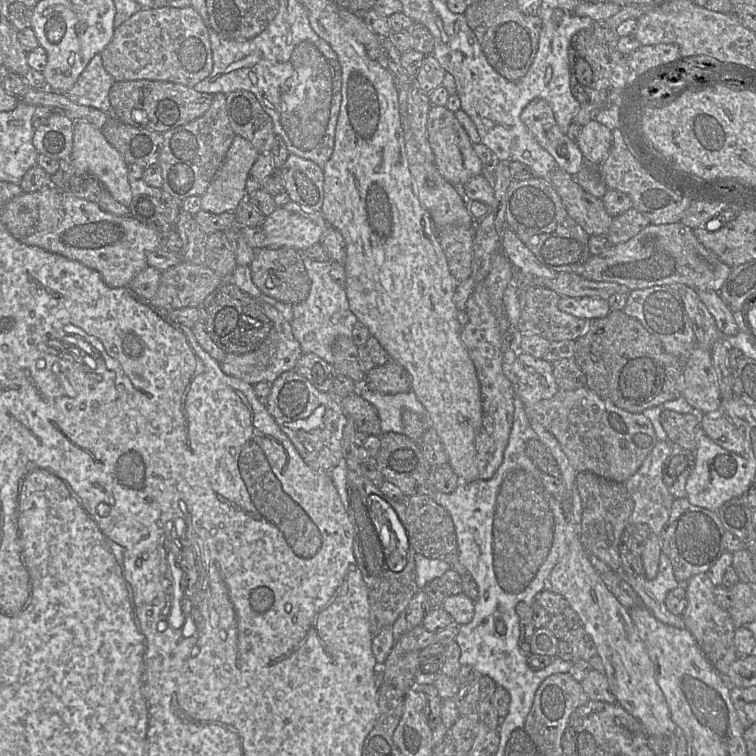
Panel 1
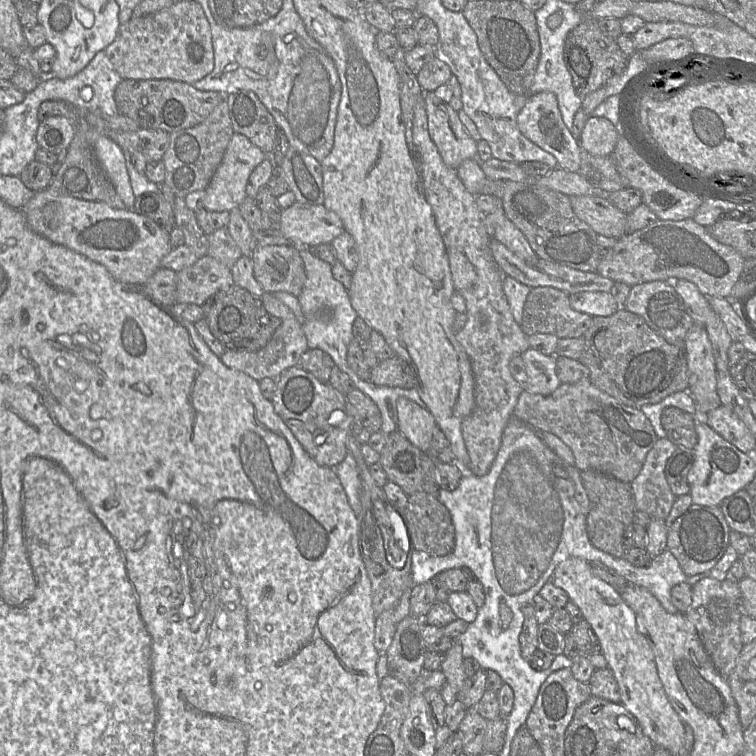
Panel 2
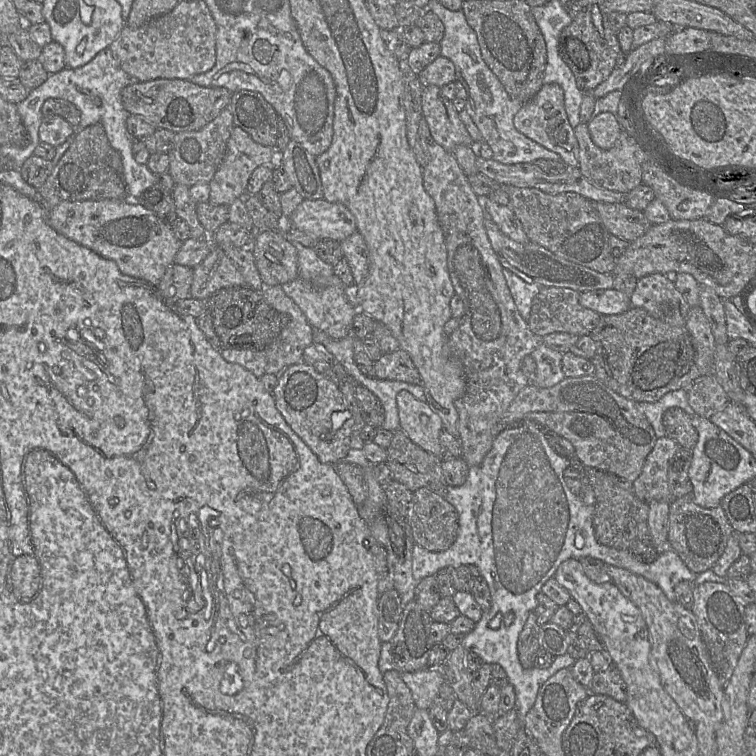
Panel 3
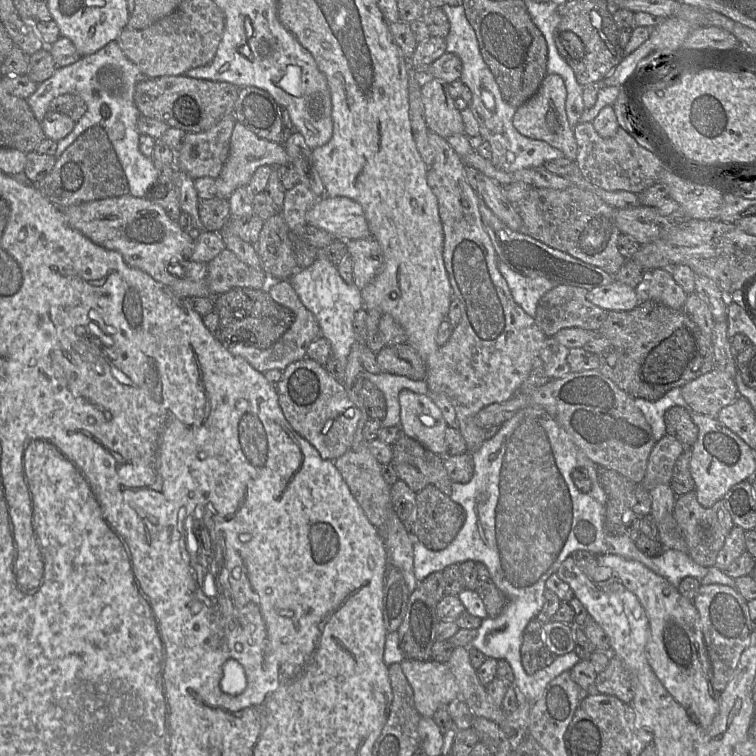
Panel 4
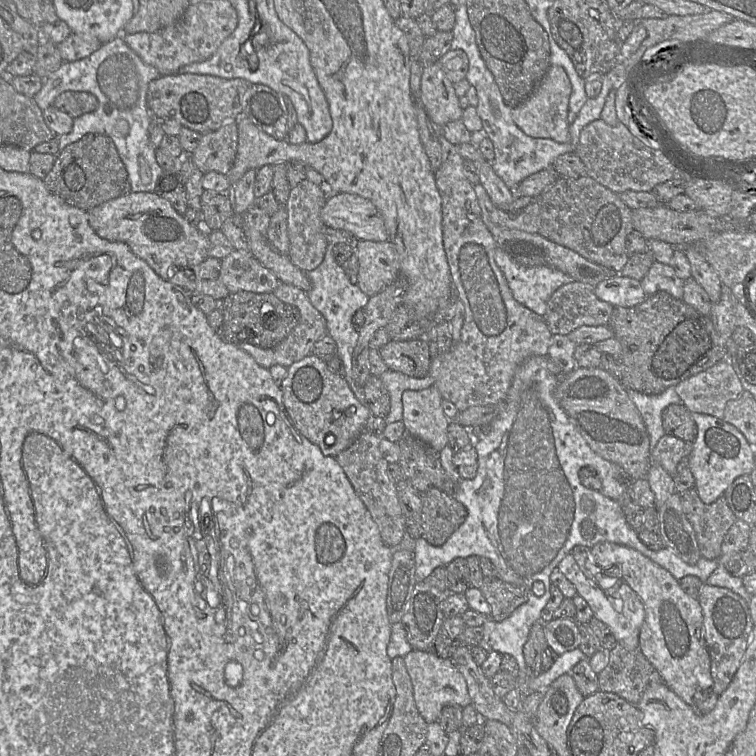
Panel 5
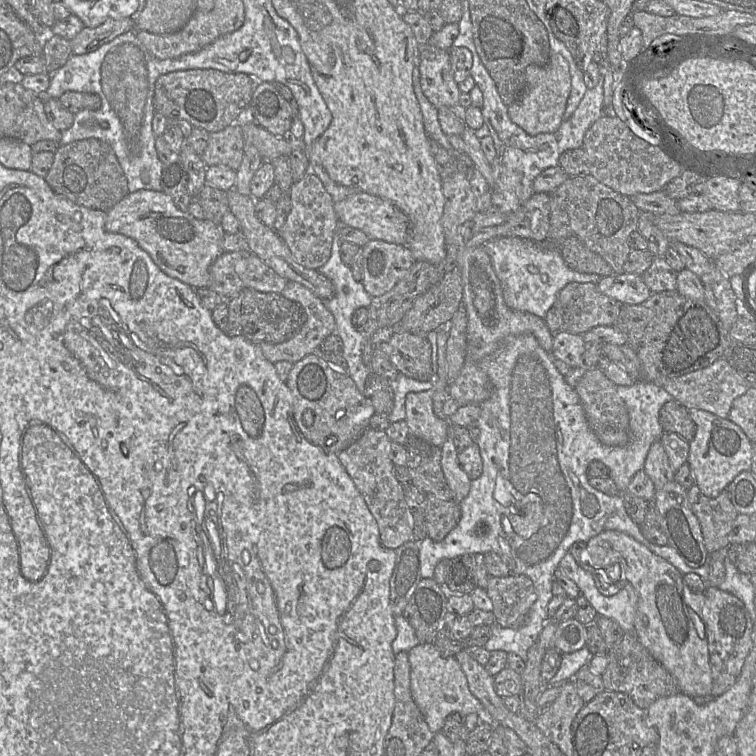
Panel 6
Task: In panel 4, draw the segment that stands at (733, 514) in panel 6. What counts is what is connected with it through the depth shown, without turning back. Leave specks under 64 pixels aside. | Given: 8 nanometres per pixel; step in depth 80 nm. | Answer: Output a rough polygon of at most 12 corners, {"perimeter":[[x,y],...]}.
{"perimeter":[[676,497],[672,514],[691,559],[715,566],[734,527],[725,501]]}

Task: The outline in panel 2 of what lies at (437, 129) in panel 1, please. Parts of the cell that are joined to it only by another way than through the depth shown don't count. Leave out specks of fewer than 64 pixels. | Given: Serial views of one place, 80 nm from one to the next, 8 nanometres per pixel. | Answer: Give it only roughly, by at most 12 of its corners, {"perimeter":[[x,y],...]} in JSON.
{"perimeter":[[424,92],[428,132],[453,169],[477,158],[458,113]]}

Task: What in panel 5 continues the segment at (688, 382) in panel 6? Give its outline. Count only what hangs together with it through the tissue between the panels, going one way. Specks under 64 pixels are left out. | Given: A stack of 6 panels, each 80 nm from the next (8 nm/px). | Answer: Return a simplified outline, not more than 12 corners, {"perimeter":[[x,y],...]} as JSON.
{"perimeter":[[721,360],[678,383],[691,413],[722,419],[744,389]]}

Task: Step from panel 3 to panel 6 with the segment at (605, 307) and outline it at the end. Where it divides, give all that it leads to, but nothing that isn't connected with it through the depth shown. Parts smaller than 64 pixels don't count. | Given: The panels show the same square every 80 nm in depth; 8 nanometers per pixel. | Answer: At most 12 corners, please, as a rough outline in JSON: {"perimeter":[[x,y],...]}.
{"perimeter":[[643,276],[601,277],[599,290],[622,304],[638,305],[651,290]]}

